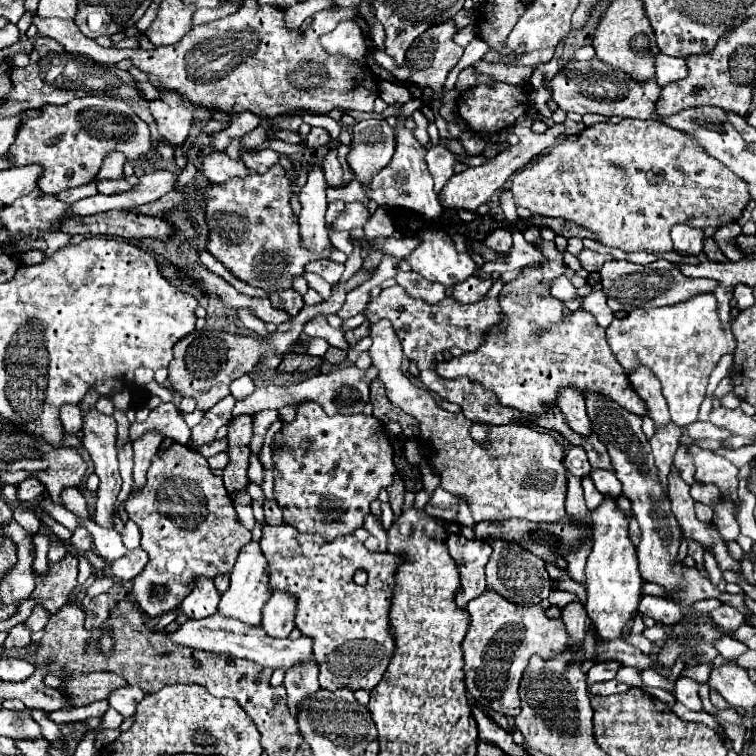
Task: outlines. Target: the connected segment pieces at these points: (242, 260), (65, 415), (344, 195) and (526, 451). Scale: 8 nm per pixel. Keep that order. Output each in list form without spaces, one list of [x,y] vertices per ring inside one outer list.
[[[276,163],[266,173],[250,171],[246,177],[234,177],[226,183],[204,187],[208,241],[206,251],[214,255],[236,279],[260,287],[268,293],[292,289],[304,265],[316,259],[330,259],[330,249],[316,253],[302,247],[298,219],[294,217],[290,197],[306,185],[306,171],[296,169],[296,183],[290,183],[286,169]]]
[[[64,405],[60,409],[60,421],[62,421],[62,427],[68,431],[68,433],[78,433],[82,429],[82,411],[78,405]]]
[[[350,181],[348,187],[344,189],[328,189],[328,201],[336,201],[336,199],[342,199],[344,203],[350,203],[350,201],[362,201],[362,203],[368,203],[368,199],[356,199],[356,181]]]
[[[390,321],[374,323],[370,327],[370,337],[374,341],[370,347],[370,357],[372,357],[374,367],[378,367],[380,371],[378,379],[386,385],[386,397],[390,399],[392,405],[400,407],[404,413],[412,415],[420,423],[420,443],[424,449],[424,457],[440,471],[440,477],[442,477],[440,487],[452,495],[466,499],[476,523],[502,523],[508,519],[526,519],[532,523],[560,523],[564,519],[566,509],[562,507],[562,503],[566,501],[566,495],[564,495],[566,493],[566,469],[562,465],[562,445],[554,437],[530,425],[508,423],[502,427],[492,427],[492,447],[490,449],[476,447],[468,431],[472,421],[466,419],[462,413],[444,411],[426,389],[412,385],[410,379],[400,371],[404,353],[402,353],[402,345],[394,333],[392,323]]]

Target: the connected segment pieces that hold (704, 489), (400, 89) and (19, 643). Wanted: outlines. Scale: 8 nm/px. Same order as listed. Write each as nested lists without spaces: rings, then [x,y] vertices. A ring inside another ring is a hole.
[[[694,482],[690,486],[690,494],[695,501],[709,506],[714,506],[721,500],[719,489],[712,484]]]
[[[380,81],[378,87],[380,87],[380,97],[382,97],[388,105],[406,103],[406,101],[410,101],[411,99],[410,91],[408,91],[402,83],[396,83],[396,81]]]
[[[24,623],[12,627],[12,631],[10,631],[8,639],[4,641],[4,645],[8,649],[10,647],[26,647],[26,645],[30,645],[30,631],[24,627]]]

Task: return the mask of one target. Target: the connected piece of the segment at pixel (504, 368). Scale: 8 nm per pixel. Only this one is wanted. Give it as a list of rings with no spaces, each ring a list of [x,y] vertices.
[[[540,241],[536,247],[546,255],[540,269],[524,269],[522,275],[516,281],[506,283],[498,295],[504,311],[502,325],[486,335],[478,351],[464,353],[444,365],[436,365],[434,371],[444,379],[464,375],[478,381],[486,389],[492,389],[502,405],[516,407],[530,415],[546,411],[546,403],[556,403],[562,387],[574,387],[584,393],[598,391],[630,413],[644,417],[646,405],[630,387],[628,375],[616,361],[610,345],[606,343],[604,329],[598,327],[594,315],[578,309],[570,317],[562,319],[562,301],[550,295],[550,281],[566,271],[562,253],[556,251],[554,241]]]

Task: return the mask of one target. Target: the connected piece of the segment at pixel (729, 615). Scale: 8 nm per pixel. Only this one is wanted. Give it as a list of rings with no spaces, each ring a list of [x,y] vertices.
[[[720,605],[718,609],[710,611],[710,617],[714,623],[718,623],[726,631],[734,631],[734,627],[740,627],[740,623],[744,623],[744,615],[730,605]]]

